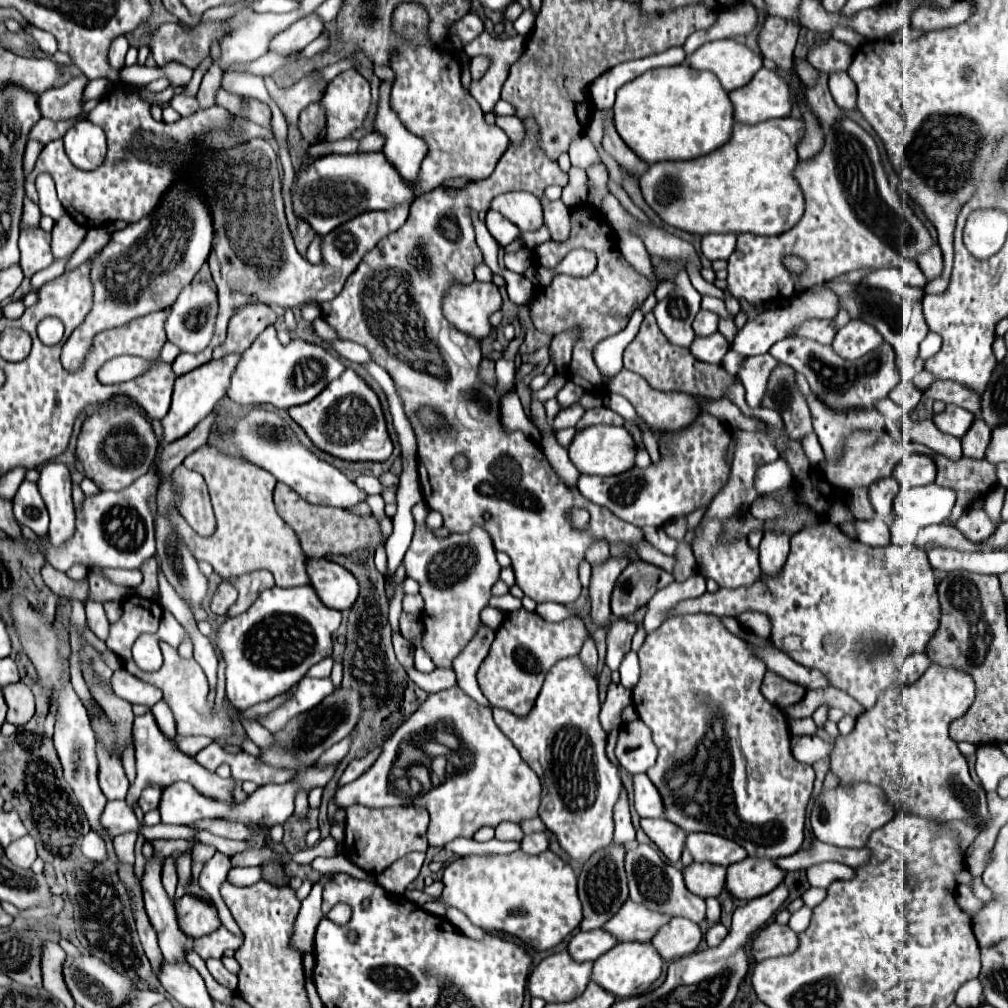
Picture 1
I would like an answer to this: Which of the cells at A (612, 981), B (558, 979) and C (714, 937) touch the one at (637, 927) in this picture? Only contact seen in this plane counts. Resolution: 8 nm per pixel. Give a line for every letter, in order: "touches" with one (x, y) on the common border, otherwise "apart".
A: touches (633, 941)
B: apart
C: apart

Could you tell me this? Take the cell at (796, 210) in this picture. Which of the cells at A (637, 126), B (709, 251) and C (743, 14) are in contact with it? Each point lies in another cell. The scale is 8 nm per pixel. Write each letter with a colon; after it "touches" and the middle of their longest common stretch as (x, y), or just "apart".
A: touches (696, 156)
B: touches (719, 232)
C: apart

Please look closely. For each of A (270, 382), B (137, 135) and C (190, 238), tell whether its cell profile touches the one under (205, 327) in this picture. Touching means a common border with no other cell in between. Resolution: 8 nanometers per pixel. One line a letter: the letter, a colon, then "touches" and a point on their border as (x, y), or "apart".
A: apart
B: touches (214, 324)
C: touches (181, 291)

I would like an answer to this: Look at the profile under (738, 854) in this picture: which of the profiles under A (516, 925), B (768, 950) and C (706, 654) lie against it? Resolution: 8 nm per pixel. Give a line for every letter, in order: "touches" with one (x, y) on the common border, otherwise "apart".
A: apart
B: apart
C: touches (721, 836)

